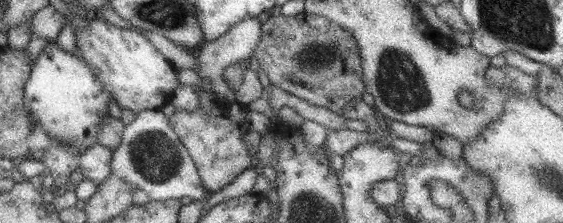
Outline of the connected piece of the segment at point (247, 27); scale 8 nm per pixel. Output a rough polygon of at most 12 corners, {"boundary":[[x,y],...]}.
{"boundary":[[248,17],[217,39],[201,42],[192,69],[230,103],[235,91],[223,80],[230,64],[248,60],[261,22]]}

